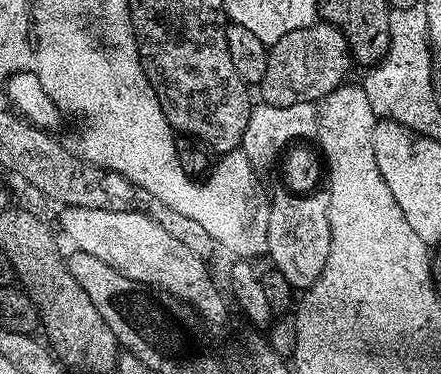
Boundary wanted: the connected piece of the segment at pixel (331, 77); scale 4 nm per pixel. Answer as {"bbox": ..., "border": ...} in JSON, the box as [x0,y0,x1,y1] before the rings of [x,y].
{"bbox":[257,21,353,106],"border":[[[316,21],[293,33],[285,33],[281,41],[270,44],[267,53],[265,75],[257,84],[257,95],[269,106],[318,104],[318,99],[326,97],[343,83],[343,78],[353,68],[351,50],[345,37],[332,23]]]}

